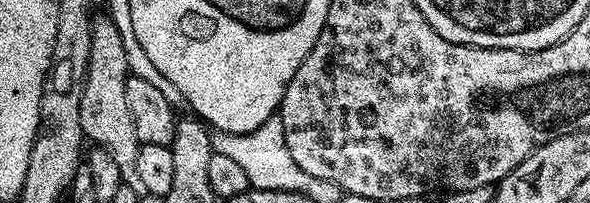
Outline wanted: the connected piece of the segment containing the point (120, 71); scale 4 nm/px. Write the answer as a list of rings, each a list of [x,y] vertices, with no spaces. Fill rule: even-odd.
[[[100,16],[91,26],[89,65],[81,95],[81,127],[84,138],[92,146],[105,149],[109,151],[109,155],[113,155],[113,163],[117,163],[124,175],[134,174],[140,146],[137,131],[133,131],[133,115],[129,115],[129,103],[125,103],[125,83],[128,76],[121,31],[117,31],[110,16]]]

